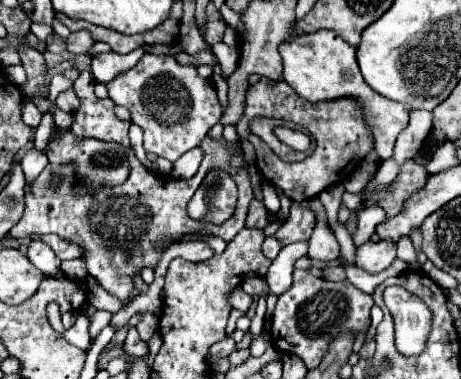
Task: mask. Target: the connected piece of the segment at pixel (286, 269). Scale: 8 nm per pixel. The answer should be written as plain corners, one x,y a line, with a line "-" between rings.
295,242
295,244
287,244
279,256
273,260
269,272
267,272
267,282
273,294
283,294
291,282
293,282
293,264
297,258
307,254
307,242

